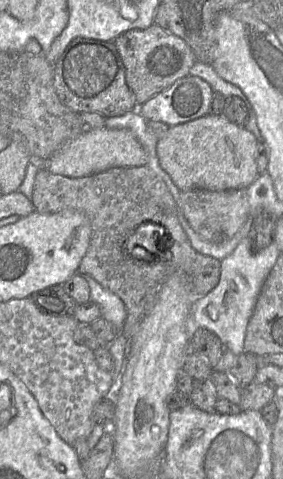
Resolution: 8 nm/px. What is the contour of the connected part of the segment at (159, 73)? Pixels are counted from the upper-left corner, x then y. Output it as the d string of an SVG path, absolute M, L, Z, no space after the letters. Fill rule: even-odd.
M153 23L146 29L130 30L113 41L125 68L126 83L137 103L144 104L168 89L176 80L190 74L197 62L188 44L178 36Z

